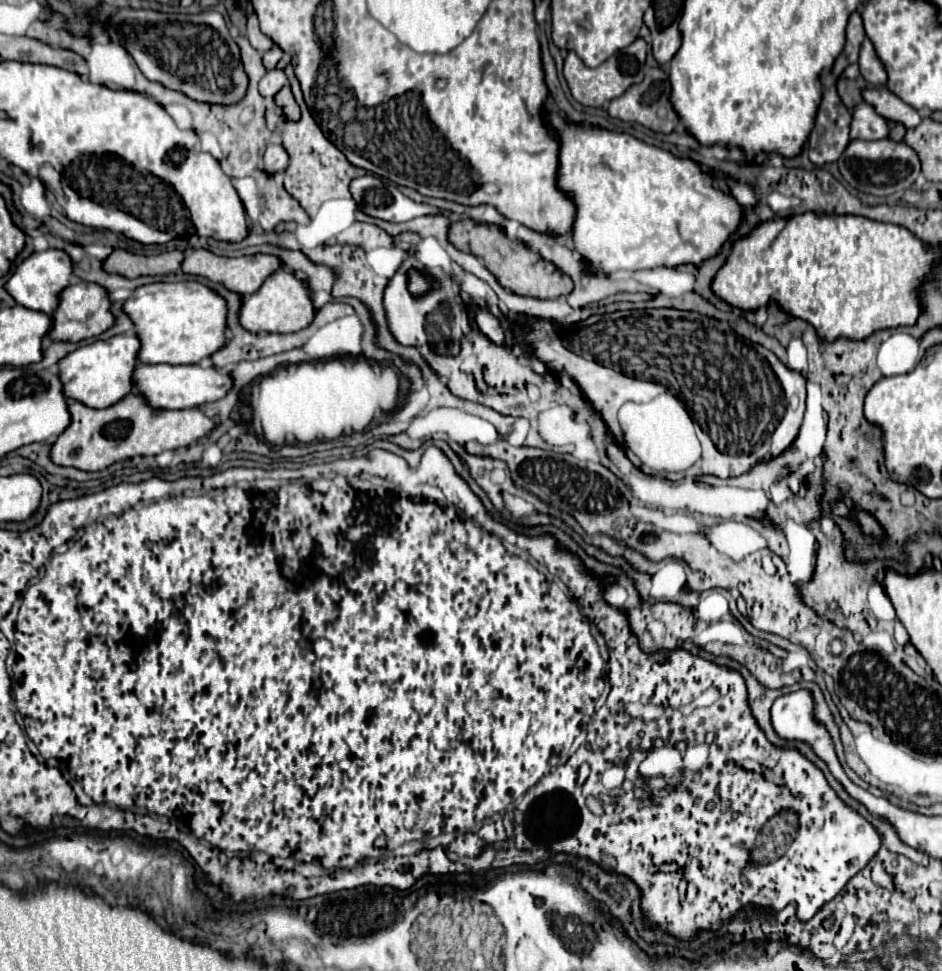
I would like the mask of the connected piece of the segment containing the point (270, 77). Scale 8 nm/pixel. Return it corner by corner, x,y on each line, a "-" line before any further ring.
269,70
261,82
259,82
259,94
261,96
275,96
283,86
287,84
287,76
283,70

